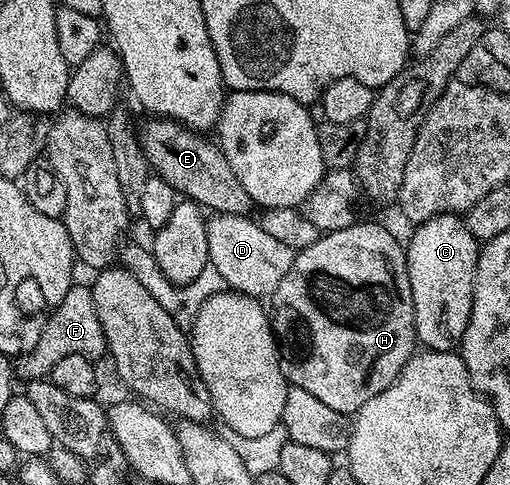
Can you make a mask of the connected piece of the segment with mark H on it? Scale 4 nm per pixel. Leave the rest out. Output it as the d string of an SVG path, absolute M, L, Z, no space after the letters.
M357 222L333 232L325 232L320 240L312 246L297 251L292 258L290 270L286 270L286 278L278 282L275 292L270 297L270 319L272 330L276 334L276 342L280 354L280 370L284 373L285 380L293 388L301 388L326 406L345 414L355 414L359 408L366 406L374 394L382 394L382 390L389 388L398 378L398 374L406 366L406 362L414 355L418 348L418 337L416 335L416 315L414 314L414 298L410 286L410 274L408 273L408 254L405 245L396 240L384 227L383 223L363 224Z

